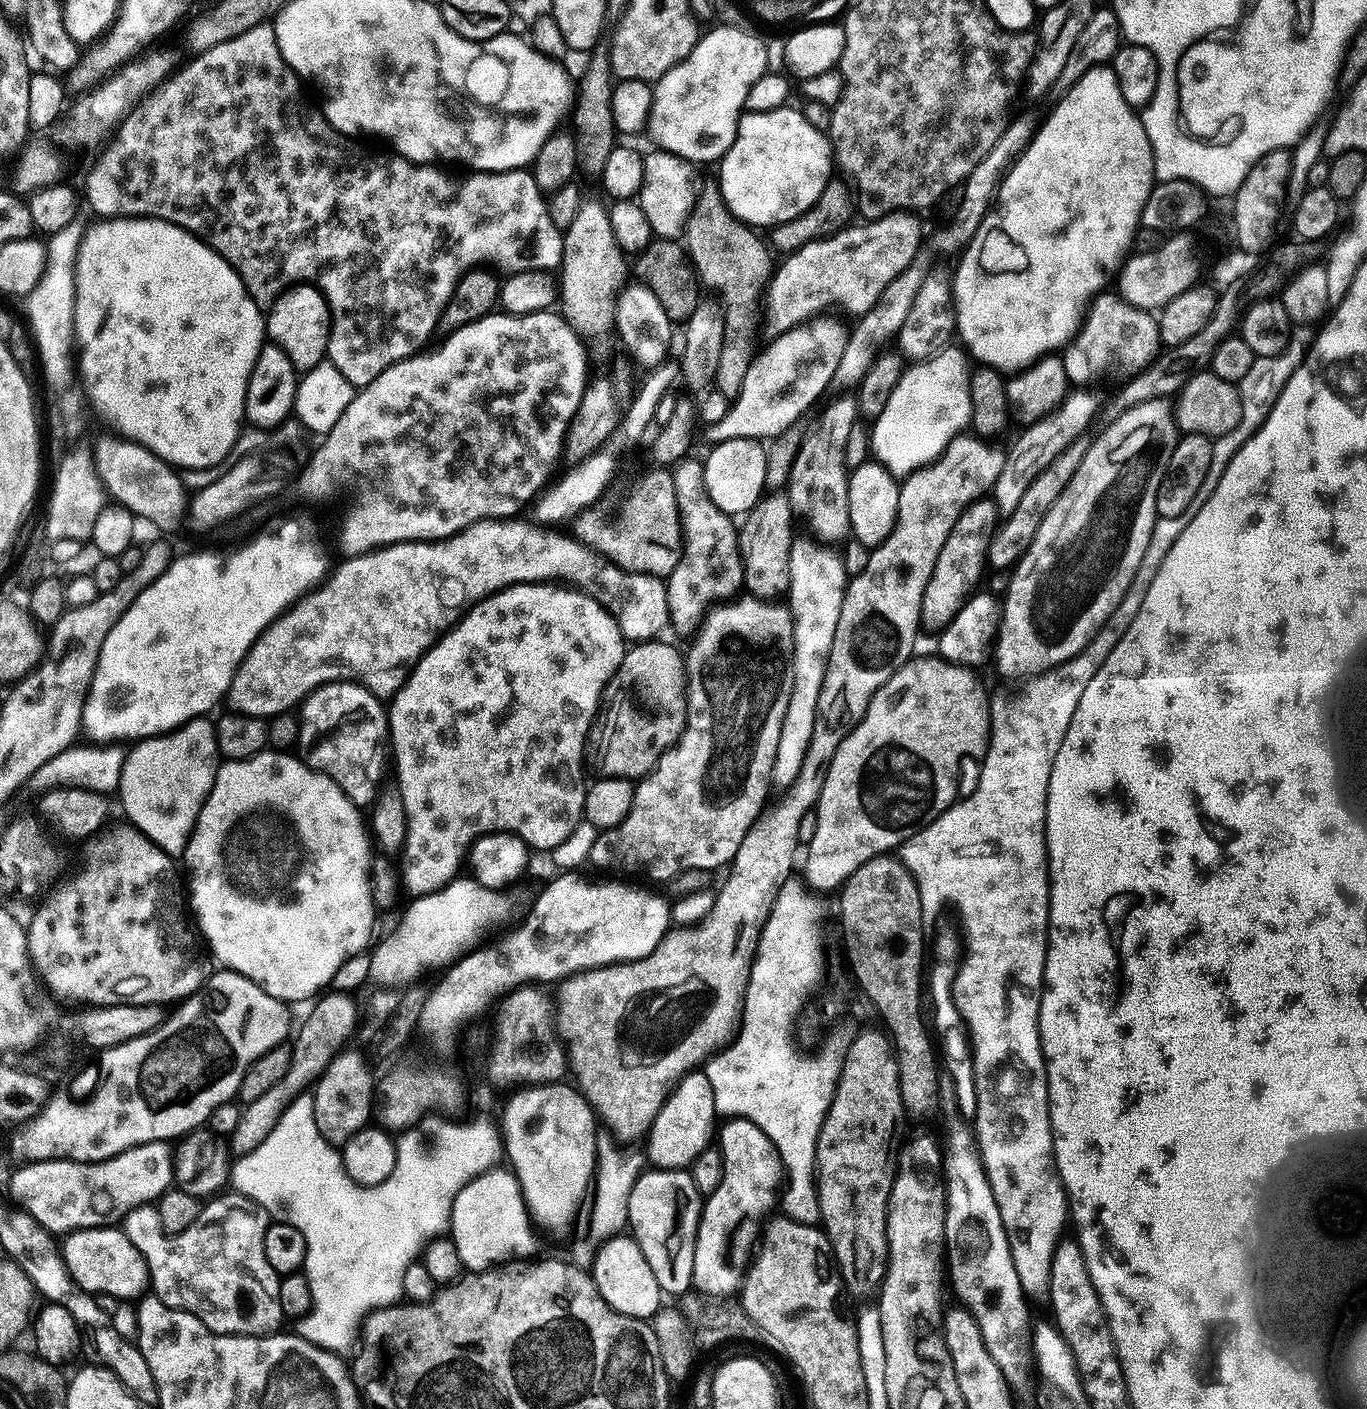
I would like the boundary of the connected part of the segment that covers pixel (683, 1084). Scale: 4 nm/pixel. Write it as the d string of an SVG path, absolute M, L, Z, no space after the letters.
M707 1071L687 1072L664 1099L662 1110L646 1133L646 1156L655 1167L687 1169L714 1140L718 1128L718 1113L714 1106L714 1090L710 1090Z

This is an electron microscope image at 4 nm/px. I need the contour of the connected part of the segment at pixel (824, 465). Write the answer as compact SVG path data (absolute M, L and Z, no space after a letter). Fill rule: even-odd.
M855 395L836 396L820 412L820 417L809 426L800 440L800 449L792 460L792 469L788 472L788 488L786 495L792 503L793 513L797 517L805 516L811 531L826 542L837 542L850 532L850 490L848 478L850 469L846 460L846 442L850 442L850 426L858 423L858 400Z

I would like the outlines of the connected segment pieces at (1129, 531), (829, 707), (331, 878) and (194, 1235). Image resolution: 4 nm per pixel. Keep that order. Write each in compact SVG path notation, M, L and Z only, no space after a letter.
M1167 399L1144 402L1130 410L1123 412L1117 420L1103 429L1097 440L1093 439L1086 450L1086 458L1074 470L1074 478L1070 478L1070 486L1058 494L1058 502L1050 506L1046 518L1042 518L1042 526L1038 526L1038 534L1034 534L1034 542L1026 550L1021 560L1016 561L1011 569L1012 581L1008 584L1008 593L1002 596L1002 611L1000 614L1000 630L994 641L994 660L996 668L1004 676L1024 676L1031 678L1057 668L1062 662L1074 658L1090 642L1090 638L1114 614L1118 602L1122 602L1122 594L1130 590L1130 582L1134 582L1134 574L1138 574L1138 565L1142 563L1142 554L1146 554L1146 545L1150 542L1150 530L1154 530L1154 522L1158 519L1156 514L1156 499L1158 486L1164 477L1166 466L1170 462L1170 454L1174 454L1174 446L1178 439L1178 429L1174 408Z
M961 434L951 440L946 446L946 450L941 454L938 459L927 464L925 468L917 468L916 471L911 472L909 476L903 477L900 484L900 493L898 494L898 514L896 515L896 521L894 526L890 530L890 534L881 544L875 545L868 553L868 561L866 562L866 570L862 570L862 574L851 577L848 582L848 589L844 591L844 597L842 598L842 610L838 614L838 627L834 630L834 646L830 646L830 658L828 659L828 665L826 666L826 678L822 682L822 694L818 694L818 710L816 711L816 721L814 722L814 734L810 734L810 746L806 746L806 758L802 758L802 770L798 772L798 778L794 780L791 787L786 790L786 794L776 806L767 813L766 819L763 821L764 828L761 826L754 826L746 834L746 838L742 842L742 846L738 846L738 854L732 860L730 865L730 871L732 873L728 876L728 881L724 885L720 885L718 888L718 896L726 896L730 898L734 894L734 908L742 906L742 910L750 910L750 920L756 920L756 918L768 918L772 914L772 903L776 900L778 890L785 884L786 881L793 875L792 863L797 863L798 852L796 856L796 848L800 844L798 838L798 826L802 826L802 818L810 811L813 811L818 802L818 798L822 794L822 786L826 782L826 774L830 770L830 762L834 762L834 754L838 754L838 746L842 746L842 742L846 738L846 734L850 734L850 730L859 722L860 719L866 714L866 710L870 706L870 702L874 698L874 694L880 689L880 687L889 680L895 672L907 664L909 660L913 659L916 648L916 635L922 632L922 621L920 618L920 611L922 610L922 594L926 594L926 582L930 582L930 574L934 574L934 562L938 562L938 550L942 550L942 545L946 542L946 538L950 538L950 530L954 530L954 522L958 522L958 518L966 509L976 500L987 497L991 493L992 488L998 482L998 474L1002 474L1002 466L1004 465L1004 458L1006 455L1005 449L995 448L992 442L987 439L981 438L979 435Z
M265 750L257 754L256 756L251 756L248 760L229 760L227 762L221 763L216 769L216 777L214 778L214 786L210 790L210 794L204 799L204 805L202 810L198 814L196 819L196 825L192 831L191 836L188 838L188 845L184 851L182 857L182 863L188 867L188 888L186 884L186 892L190 897L190 908L194 913L194 920L200 923L200 928L198 927L198 932L201 937L206 941L208 939L207 947L210 949L212 947L212 952L221 960L223 967L230 972L237 972L242 974L246 978L253 980L259 988L266 990L266 994L270 994L274 998L283 1000L285 1002L293 1002L292 1000L308 1000L311 1001L313 997L317 994L323 993L328 987L327 984L331 982L332 979L337 979L338 973L343 969L344 964L350 959L351 956L363 953L365 949L369 947L368 939L372 936L372 919L375 918L377 909L374 907L374 892L370 887L370 880L368 884L368 844L370 848L370 832L366 827L366 820L362 817L361 809L357 808L356 805L350 802L348 795L343 792L340 787L332 781L329 776L322 774L321 772L314 771L313 768L308 767L307 763L303 759L295 760L294 757L290 756L287 751L284 750Z
M231 1195L220 1196L217 1200L210 1201L209 1204L207 1201L201 1207L198 1218L184 1232L166 1234L160 1221L158 1210L151 1203L131 1208L127 1216L122 1220L122 1231L128 1235L130 1242L134 1242L134 1246L142 1254L142 1258L148 1267L148 1279L151 1291L162 1302L166 1302L166 1306L181 1308L183 1312L194 1314L211 1332L217 1332L220 1336L270 1336L281 1331L283 1324L280 1323L285 1323L286 1320L284 1311L282 1310L282 1302L278 1302L278 1286L280 1285L281 1277L276 1275L274 1266L270 1266L270 1262L266 1262L266 1250L262 1250L262 1238L266 1238L266 1230L270 1223L270 1217L265 1208L255 1204L248 1196Z

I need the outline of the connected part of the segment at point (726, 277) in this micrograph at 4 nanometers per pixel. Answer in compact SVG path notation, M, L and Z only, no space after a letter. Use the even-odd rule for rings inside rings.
M712 178L699 185L694 210L684 227L682 243L699 283L705 289L720 292L718 304L724 313L724 345L722 358L718 358L715 391L730 398L738 396L754 357L752 338L756 334L756 320L758 324L762 297L774 271L769 245L765 241L764 245L752 232L755 231L733 216L724 204L719 179Z

